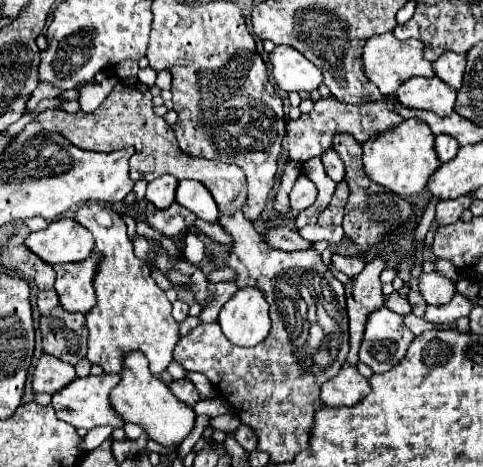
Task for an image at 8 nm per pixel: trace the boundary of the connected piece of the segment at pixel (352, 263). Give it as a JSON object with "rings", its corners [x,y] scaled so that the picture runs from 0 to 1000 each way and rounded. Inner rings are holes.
{"rings":[[[692,542],[687,559],[698,578],[716,587],[723,595],[741,589],[758,567],[756,550],[708,548]]]}

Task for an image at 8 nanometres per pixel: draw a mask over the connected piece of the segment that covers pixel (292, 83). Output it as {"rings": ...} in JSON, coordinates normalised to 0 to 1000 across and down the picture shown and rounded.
{"rings":[[[576,96],[559,113],[559,135],[576,186],[592,199],[650,195],[667,182],[667,152],[596,96]]]}

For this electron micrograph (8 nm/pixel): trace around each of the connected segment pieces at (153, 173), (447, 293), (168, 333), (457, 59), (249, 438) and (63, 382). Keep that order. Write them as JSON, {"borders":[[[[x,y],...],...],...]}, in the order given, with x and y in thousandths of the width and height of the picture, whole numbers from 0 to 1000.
{"borders":[[[[282,165],[248,169],[232,199],[215,212],[207,233],[195,242],[137,242],[124,233],[95,233],[79,242],[79,259],[91,276],[116,281],[137,293],[149,310],[174,323],[232,328],[253,315],[277,315],[277,332],[269,336],[269,379],[273,388],[298,383],[315,388],[331,375],[356,375],[364,383],[406,383],[422,392],[422,400],[439,413],[451,448],[468,460],[501,448],[509,435],[509,379],[493,353],[472,353],[460,345],[431,345],[418,336],[393,336],[373,315],[369,302],[335,251],[323,251],[315,238],[315,203],[311,191],[290,178]]],[[[874,585],[865,593],[865,619],[886,653],[923,653],[944,627],[944,610],[907,585]]],[[[182,435],[161,448],[157,473],[195,503],[199,542],[211,542],[195,589],[199,657],[178,675],[186,709],[178,764],[219,799],[244,799],[261,756],[294,752],[311,773],[311,794],[331,803],[352,782],[356,752],[369,734],[369,692],[352,670],[356,653],[344,640],[344,627],[311,593],[311,572],[277,546],[248,456],[203,435]]],[[[923,109],[923,113],[911,118],[911,126],[899,131],[899,156],[915,173],[923,173],[932,186],[952,191],[957,161],[961,161],[961,139],[965,139],[961,118],[940,113],[940,109]]],[[[497,910],[497,914],[489,919],[484,936],[489,936],[489,944],[493,944],[493,949],[497,949],[497,953],[501,953],[509,966],[526,966],[526,961],[530,961],[534,940],[530,940],[530,923],[526,923],[522,914]]],[[[87,760],[75,790],[70,790],[70,803],[66,803],[66,829],[75,842],[116,842],[124,837],[128,829],[137,829],[145,816],[157,812],[157,799],[153,799],[153,786],[141,782],[141,777],[128,777],[124,769],[112,769],[108,760]]]]}

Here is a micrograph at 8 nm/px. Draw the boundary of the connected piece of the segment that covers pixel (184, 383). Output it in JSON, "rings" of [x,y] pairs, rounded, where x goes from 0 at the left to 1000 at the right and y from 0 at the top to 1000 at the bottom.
{"rings":[[[360,812],[348,829],[352,829],[352,837],[356,837],[377,863],[385,863],[389,872],[402,872],[402,867],[418,854],[393,812]]]}

